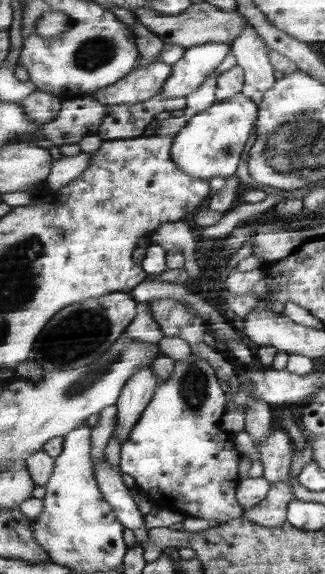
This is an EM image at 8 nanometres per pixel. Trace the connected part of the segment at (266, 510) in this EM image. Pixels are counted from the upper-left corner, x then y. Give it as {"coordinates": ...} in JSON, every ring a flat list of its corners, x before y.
{"coordinates":[[286,482,270,484,269,493,258,505,244,509,241,516,258,526,280,526,285,521,288,504,293,500]]}

